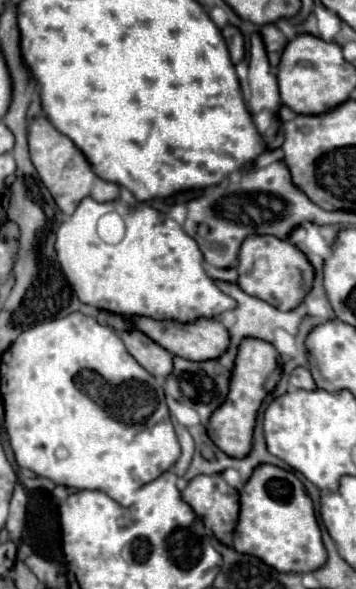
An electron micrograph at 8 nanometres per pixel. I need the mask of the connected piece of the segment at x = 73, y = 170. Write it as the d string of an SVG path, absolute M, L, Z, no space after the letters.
M43 115L35 117L29 123L29 151L31 151L31 159L33 159L33 165L37 167L41 181L45 183L45 187L53 195L57 207L65 215L71 215L83 197L93 197L101 203L115 201L119 197L119 185L97 177L93 167L89 165L89 161L85 159L85 155L75 147L75 143L67 135L59 133L49 123L49 119Z

